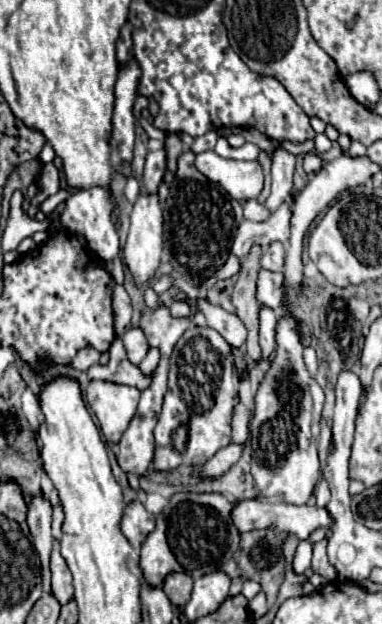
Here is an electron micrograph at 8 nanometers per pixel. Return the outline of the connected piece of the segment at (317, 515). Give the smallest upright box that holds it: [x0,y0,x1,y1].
[235,499,335,539]

